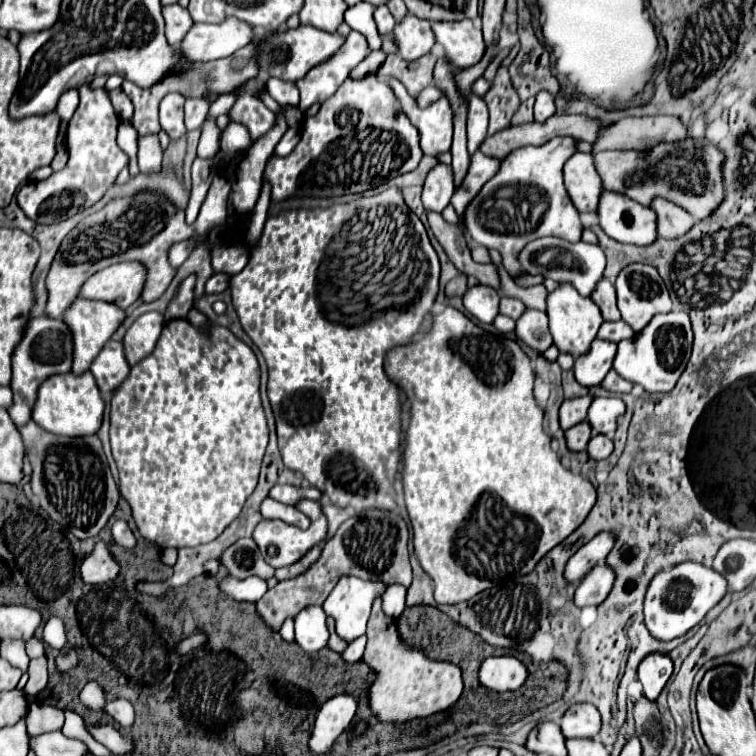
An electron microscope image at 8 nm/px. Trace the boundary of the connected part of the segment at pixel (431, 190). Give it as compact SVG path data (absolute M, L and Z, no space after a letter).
M437 163L429 171L425 185L423 185L423 195L421 195L423 207L427 211L441 213L449 205L453 191L455 191L455 185L453 185L453 179L451 179L451 167Z

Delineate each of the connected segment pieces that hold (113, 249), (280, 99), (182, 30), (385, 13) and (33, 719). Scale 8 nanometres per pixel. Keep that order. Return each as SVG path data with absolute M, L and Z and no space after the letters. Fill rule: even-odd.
M139 191L133 197L111 199L101 211L85 217L59 245L59 251L51 263L51 271L45 279L45 315L51 319L61 319L63 311L77 299L79 287L89 279L89 275L121 261L143 263L147 267L147 283L140 298L145 303L159 299L177 273L177 269L173 269L167 261L167 249L173 243L189 237L191 227L185 223L185 209L175 207L161 193ZM161 209L165 211L165 217L161 217Z
M271 77L271 79L267 81L267 87L269 87L271 97L273 97L281 107L299 105L299 89L295 87L295 83L287 83L287 81L281 81L281 79Z
M173 3L163 7L163 17L165 17L165 37L173 47L177 47L193 25L189 11L183 9L179 3Z
M385 5L377 7L377 9L375 9L375 15L379 15L379 17L377 17L379 33L389 33L389 31L393 31L393 27L395 27L395 19L393 19L393 15L389 13L389 9L387 9Z
M34 702L27 716L26 726L29 737L61 730L63 710Z

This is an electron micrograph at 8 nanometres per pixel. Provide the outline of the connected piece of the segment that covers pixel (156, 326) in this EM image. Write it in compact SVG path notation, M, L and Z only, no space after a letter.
M145 313L127 329L127 333L123 337L123 349L127 355L129 367L139 363L143 357L147 357L153 351L157 339L161 335L163 323L165 323L163 314Z

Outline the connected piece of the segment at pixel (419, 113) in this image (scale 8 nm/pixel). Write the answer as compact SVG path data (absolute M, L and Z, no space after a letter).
M391 79L391 89L397 95L397 101L401 103L403 111L411 119L411 123L421 133L421 149L425 155L437 157L451 147L453 137L453 109L445 97L435 101L433 105L421 109L413 101L413 97L403 89L403 85L397 79Z

